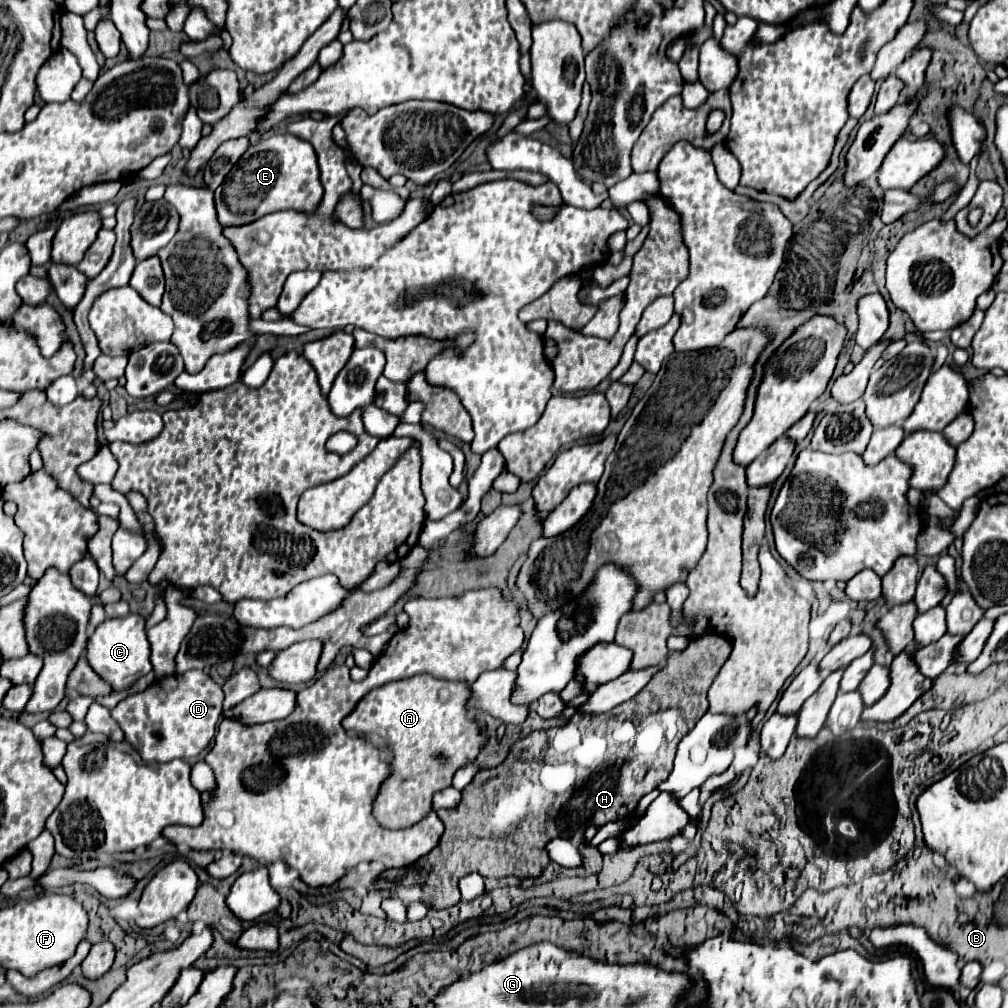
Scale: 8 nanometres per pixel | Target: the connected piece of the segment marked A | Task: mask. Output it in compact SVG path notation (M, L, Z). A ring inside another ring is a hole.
M415 675L411 679L393 681L383 687L373 689L343 719L341 725L345 731L355 731L359 735L377 733L379 737L387 739L387 747L393 751L389 775L381 783L377 799L373 803L373 817L383 827L405 829L405 827L411 827L417 821L421 821L431 809L433 793L449 787L455 771L479 755L487 737L479 733L477 723L473 719L467 719L467 709L465 709L467 699L469 699L469 685L465 685L465 683L443 681L433 675Z

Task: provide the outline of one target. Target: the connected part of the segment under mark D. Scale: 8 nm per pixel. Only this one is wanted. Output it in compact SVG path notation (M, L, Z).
M191 669L183 675L171 675L155 681L145 691L125 697L117 703L115 709L111 709L111 717L119 723L119 727L125 733L125 741L133 745L133 749L141 755L143 761L157 761L167 763L171 759L191 759L197 757L213 739L215 727L219 725L219 717L223 711L223 689L217 685L209 673Z

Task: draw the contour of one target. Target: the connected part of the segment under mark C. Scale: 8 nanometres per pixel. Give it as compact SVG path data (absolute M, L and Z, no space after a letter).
M129 613L121 619L105 619L89 637L87 661L93 671L111 685L113 691L125 691L135 685L143 675L151 673L145 619L139 613Z

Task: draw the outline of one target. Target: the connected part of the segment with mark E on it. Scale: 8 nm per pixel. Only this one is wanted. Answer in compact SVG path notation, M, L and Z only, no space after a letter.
M283 133L251 145L227 179L215 189L215 207L221 225L245 225L273 211L311 211L323 195L313 145Z

